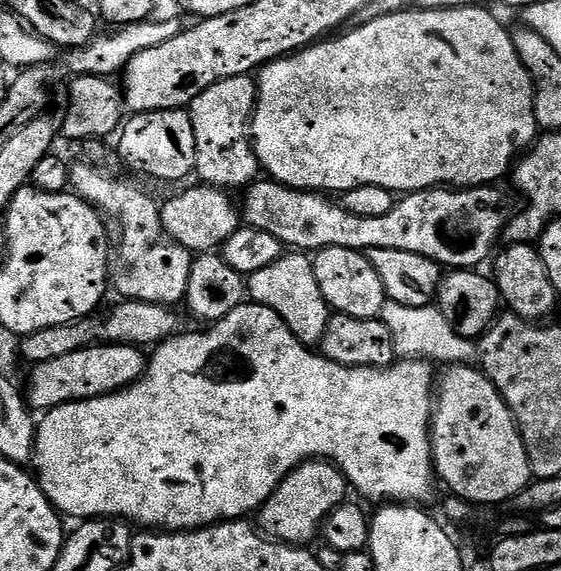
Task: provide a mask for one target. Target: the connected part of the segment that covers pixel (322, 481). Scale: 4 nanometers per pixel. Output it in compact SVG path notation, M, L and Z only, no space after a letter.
M308 460L302 462L296 470L289 472L285 480L269 500L257 511L258 525L262 533L272 540L288 544L311 544L320 537L323 523L334 512L335 507L344 505L343 498L349 494L349 483L343 477L343 471L334 462L326 460Z

